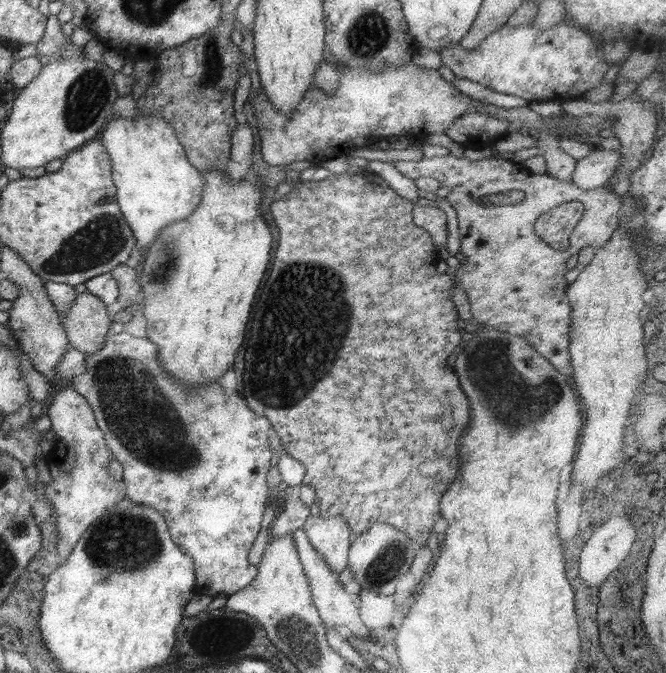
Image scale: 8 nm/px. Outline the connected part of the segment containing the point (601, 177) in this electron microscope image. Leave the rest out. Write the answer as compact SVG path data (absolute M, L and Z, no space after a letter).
M598 146L589 156L578 159L573 172L573 181L582 190L590 190L607 185L614 176L618 162L622 158L619 150L608 150Z

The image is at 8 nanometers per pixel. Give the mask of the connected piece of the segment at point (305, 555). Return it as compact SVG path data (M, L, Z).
M302 529L296 530L292 534L296 551L298 551L298 558L301 560L301 564L304 568L305 576L310 583L310 590L312 590L312 600L318 609L318 614L324 621L326 628L338 628L338 626L350 628L354 640L354 634L356 636L364 636L368 638L370 630L362 620L360 619L360 610L357 596L352 596L344 589L344 586L339 581L339 574L335 574L329 567L326 561L322 559L322 555L318 554L318 551L312 547L309 539Z

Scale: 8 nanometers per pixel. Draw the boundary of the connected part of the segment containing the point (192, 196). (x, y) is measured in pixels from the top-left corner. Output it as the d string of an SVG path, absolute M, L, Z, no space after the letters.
M138 113L134 118L114 116L99 139L112 164L118 208L140 250L145 250L164 226L188 218L202 201L203 173L190 165L176 134L166 119Z

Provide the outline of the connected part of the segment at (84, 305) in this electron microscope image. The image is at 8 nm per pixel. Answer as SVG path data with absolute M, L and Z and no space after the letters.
M87 291L78 294L66 317L61 319L71 347L86 356L104 347L112 321L106 304Z

